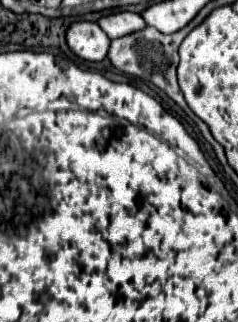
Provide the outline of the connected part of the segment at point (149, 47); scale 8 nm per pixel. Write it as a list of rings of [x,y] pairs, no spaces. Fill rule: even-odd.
[[[148,26],[140,32],[134,32],[130,36],[124,36],[124,38],[118,38],[118,40],[112,40],[110,44],[110,52],[108,52],[108,58],[110,62],[120,70],[120,72],[126,72],[130,76],[136,76],[136,78],[142,78],[146,82],[152,82],[154,86],[158,86],[160,90],[164,90],[188,116],[190,116],[190,108],[182,96],[182,90],[176,82],[176,66],[178,66],[178,48],[182,44],[182,40],[190,34],[190,26],[184,26],[182,30],[174,32],[174,34],[162,34],[158,32],[156,28]]]

